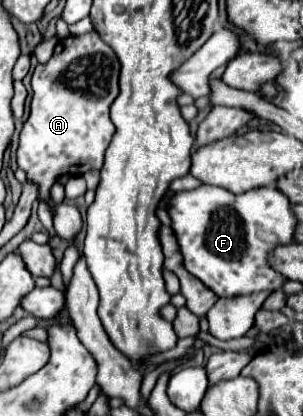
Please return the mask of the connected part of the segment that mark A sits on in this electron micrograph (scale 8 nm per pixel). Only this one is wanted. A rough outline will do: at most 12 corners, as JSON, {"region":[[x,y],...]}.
{"region":[[97,31],[33,71],[17,163],[39,199],[103,167],[121,65]]}

